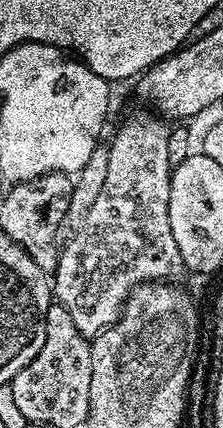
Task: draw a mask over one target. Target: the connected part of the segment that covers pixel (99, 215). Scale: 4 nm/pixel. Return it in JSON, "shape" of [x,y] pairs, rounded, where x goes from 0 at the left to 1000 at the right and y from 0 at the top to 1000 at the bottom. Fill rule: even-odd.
{"shape":[[[709,269],[587,271],[489,327],[489,400],[471,435],[435,453],[399,500],[381,500],[372,526],[332,535],[318,563],[278,572],[260,591],[260,617],[238,638],[238,692],[327,741],[345,771],[395,790],[422,790],[511,757],[543,736],[570,689],[619,664],[749,659],[762,645],[825,643],[821,605],[776,565],[776,537],[758,528],[758,444],[776,386],[758,379],[753,283]]]}

